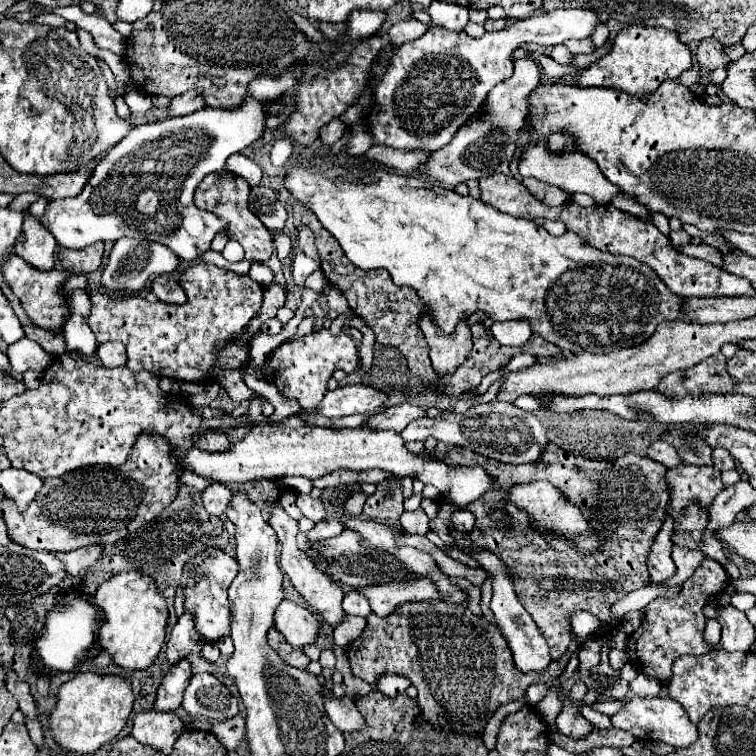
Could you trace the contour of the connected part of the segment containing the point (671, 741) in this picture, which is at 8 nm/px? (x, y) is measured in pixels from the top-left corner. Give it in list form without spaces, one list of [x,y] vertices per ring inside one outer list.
[[[630,697],[626,705],[616,715],[612,715],[612,723],[618,729],[630,731],[636,739],[664,741],[672,747],[688,747],[698,739],[696,725],[688,719],[684,707],[670,697]]]

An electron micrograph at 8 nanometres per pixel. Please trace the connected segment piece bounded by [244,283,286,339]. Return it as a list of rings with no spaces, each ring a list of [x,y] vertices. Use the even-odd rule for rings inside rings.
[[[272,283],[272,285],[264,287],[264,303],[260,307],[260,315],[256,315],[256,319],[252,319],[252,323],[248,323],[248,331],[244,331],[244,339],[252,339],[266,319],[276,317],[276,311],[280,307],[284,307],[284,301],[286,301],[286,293],[280,285]]]

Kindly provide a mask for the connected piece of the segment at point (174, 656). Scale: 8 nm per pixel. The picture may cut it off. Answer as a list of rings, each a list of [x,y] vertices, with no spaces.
[[[184,613],[182,617],[178,617],[178,623],[174,625],[170,639],[166,643],[166,655],[170,663],[178,663],[180,659],[184,659],[190,653],[200,653],[204,645],[204,639],[200,639],[194,623],[192,623],[192,615]]]

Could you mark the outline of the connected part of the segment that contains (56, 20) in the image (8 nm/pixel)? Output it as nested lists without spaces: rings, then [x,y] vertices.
[[[53,13],[43,14],[32,20],[34,24],[48,25],[50,27],[62,27],[65,26],[66,20],[63,17],[54,15]]]

